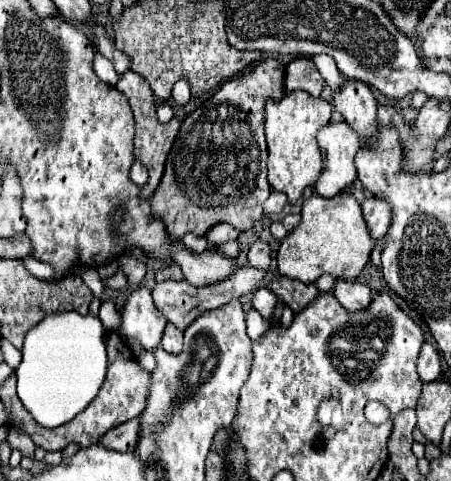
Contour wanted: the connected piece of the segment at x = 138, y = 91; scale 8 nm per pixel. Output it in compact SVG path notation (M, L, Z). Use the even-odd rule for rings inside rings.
M130 71L122 73L120 79L118 79L118 83L116 83L116 89L128 97L130 107L132 107L132 111L134 111L134 119L136 119L134 153L136 153L136 159L140 159L140 161L146 165L148 175L150 175L150 177L148 177L148 183L140 189L140 197L142 197L142 199L148 199L148 197L154 195L156 187L160 185L160 179L162 179L162 175L164 175L164 161L166 161L166 157L168 157L168 151L170 151L170 147L172 147L172 143L174 143L174 137L176 137L178 129L180 129L180 121L182 121L182 119L174 117L168 125L160 125L160 121L156 119L156 103L154 103L156 99L154 99L154 95L152 95L152 91L150 91L146 79L140 77L140 75L136 75L136 73L130 73Z

